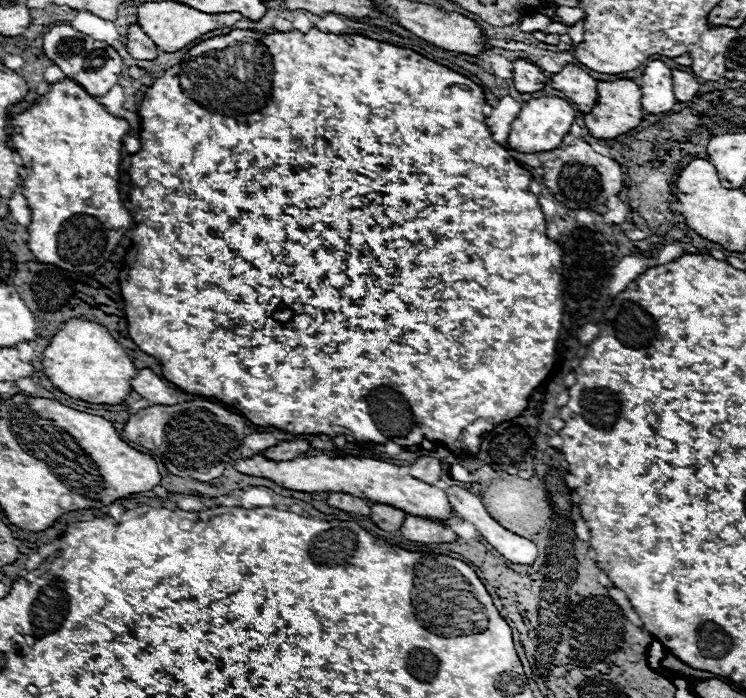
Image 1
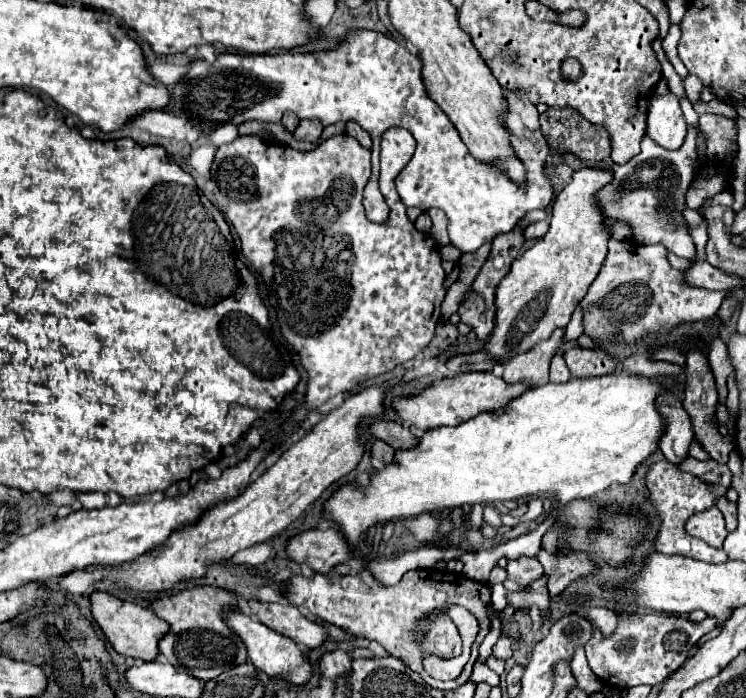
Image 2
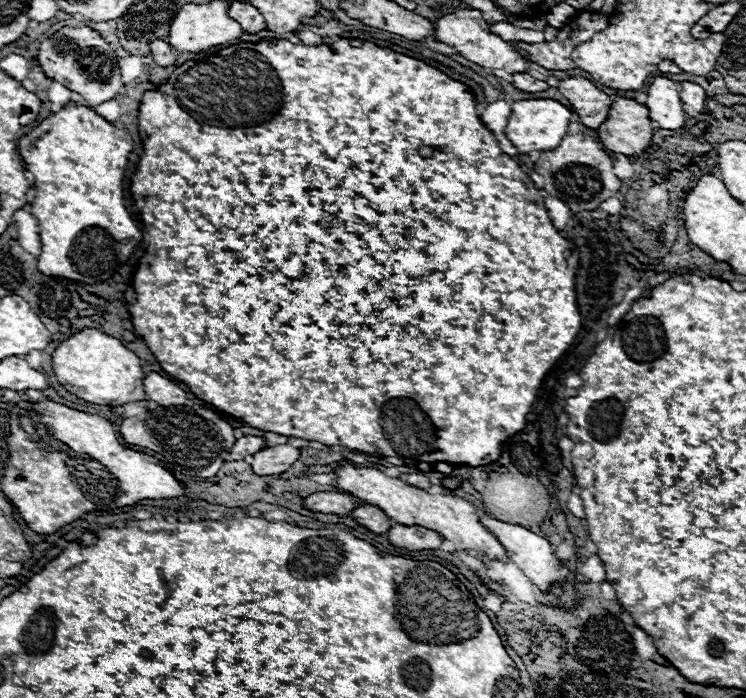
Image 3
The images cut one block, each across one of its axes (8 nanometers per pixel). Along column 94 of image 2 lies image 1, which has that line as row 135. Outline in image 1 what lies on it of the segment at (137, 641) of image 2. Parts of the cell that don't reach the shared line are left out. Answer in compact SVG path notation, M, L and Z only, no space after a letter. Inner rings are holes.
M634 80L598 82L598 94L598 104L584 116L584 124L594 138L618 138L644 120L642 92Z

